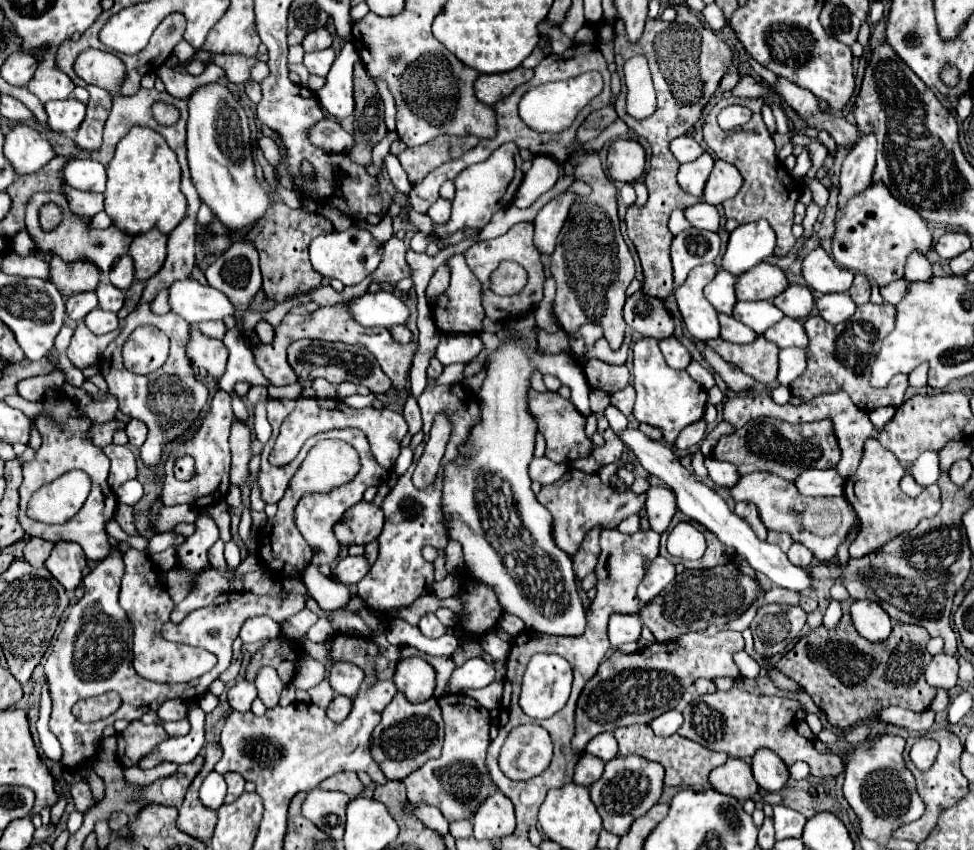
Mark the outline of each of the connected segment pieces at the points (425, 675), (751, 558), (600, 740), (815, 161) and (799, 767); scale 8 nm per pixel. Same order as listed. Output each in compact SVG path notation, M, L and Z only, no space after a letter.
M404 658L396 664L394 684L410 702L424 702L434 694L434 668L422 658Z
M626 428L618 434L618 438L626 444L626 448L630 448L638 462L654 476L658 476L660 480L664 480L676 494L678 498L678 508L692 520L700 522L702 526L706 526L716 538L720 538L724 544L733 547L737 553L742 554L748 564L756 570L756 572L762 572L766 574L776 586L782 586L782 588L790 588L790 590L796 590L796 592L804 592L808 588L812 588L812 578L808 576L808 572L804 568L798 568L794 564L788 562L786 554L776 545L768 544L768 542L762 542L756 538L756 534L753 532L749 524L741 518L738 518L736 514L732 514L732 510L728 507L728 504L712 490L708 488L706 484L702 484L700 480L694 480L694 474L690 474L676 458L676 454L664 446L664 442L656 442L656 440L650 440L648 436L644 436L640 430L632 430L632 428Z
M602 732L598 736L594 736L588 746L586 746L586 752L598 756L600 760L608 762L612 760L616 754L618 754L618 744L616 744L616 738L612 732Z
M812 140L812 142L808 144L808 150L810 150L812 168L808 171L806 177L815 178L817 171L824 166L824 160L826 160L826 156L828 156L828 150L826 150L826 146L820 144L818 140Z
M796 762L788 770L790 777L794 780L806 779L810 775L810 768L805 762Z

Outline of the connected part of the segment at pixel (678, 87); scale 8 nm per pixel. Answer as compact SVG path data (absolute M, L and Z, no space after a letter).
M678 4L676 14L680 14L680 20L666 24L660 20L648 20L642 38L638 44L630 44L626 40L626 32L622 28L622 22L618 20L614 26L614 48L628 48L628 54L644 54L648 58L648 66L654 86L658 92L658 108L650 118L636 120L630 118L626 112L625 96L627 88L624 82L623 57L617 55L615 58L616 72L621 78L621 90L614 103L614 108L618 116L628 124L632 132L638 136L644 136L650 146L652 146L652 160L650 160L650 172L644 180L648 188L648 202L644 208L630 208L626 214L626 224L628 224L628 238L636 246L636 252L642 262L644 270L644 292L656 298L666 298L672 288L672 264L670 264L670 242L672 242L672 232L668 230L668 218L672 210L682 208L686 210L688 206L696 204L698 198L686 194L680 190L676 182L676 172L678 172L678 160L674 160L674 154L670 152L670 142L678 136L688 134L688 130L698 122L704 106L710 102L710 98L716 94L716 88L722 80L722 76L728 72L732 66L732 50L728 44L716 36L714 30L710 30L688 6Z

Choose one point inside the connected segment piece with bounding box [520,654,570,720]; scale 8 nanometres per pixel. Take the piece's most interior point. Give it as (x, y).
(538, 699)

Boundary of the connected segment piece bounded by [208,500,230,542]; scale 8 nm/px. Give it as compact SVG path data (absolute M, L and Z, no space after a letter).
M222 500L222 502L214 504L214 506L210 506L208 510L210 510L210 514L212 514L216 526L220 528L220 538L222 538L224 542L228 542L228 540L230 540L230 514L228 514L226 502Z

